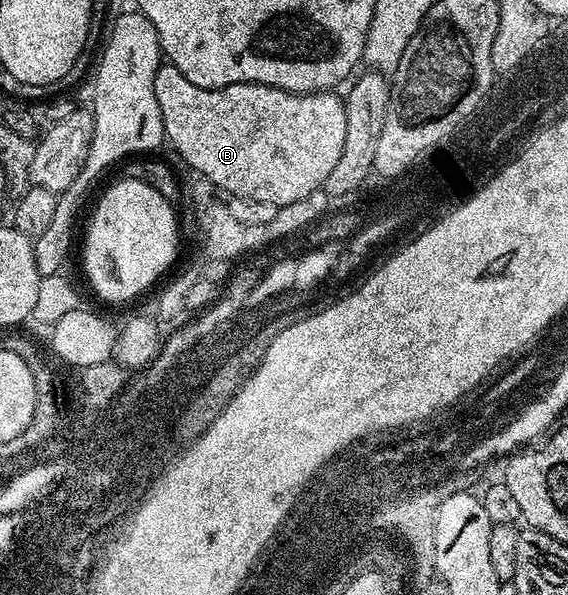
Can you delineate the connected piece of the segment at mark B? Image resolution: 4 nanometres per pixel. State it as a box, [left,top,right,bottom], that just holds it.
[155,64,347,208]

